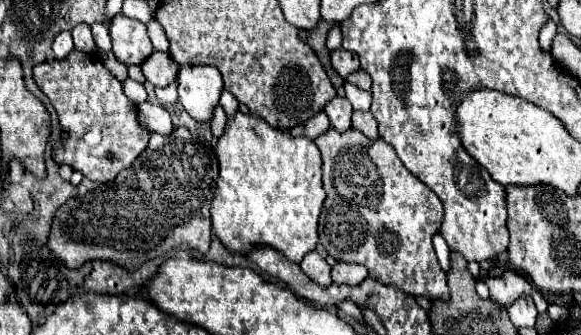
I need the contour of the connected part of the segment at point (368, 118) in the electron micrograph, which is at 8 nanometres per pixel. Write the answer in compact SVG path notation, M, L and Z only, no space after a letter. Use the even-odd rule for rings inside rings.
M354 111L352 113L352 127L362 131L370 139L378 139L378 125L376 125L376 119L372 117L372 113Z

